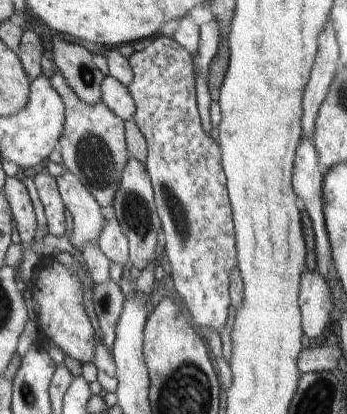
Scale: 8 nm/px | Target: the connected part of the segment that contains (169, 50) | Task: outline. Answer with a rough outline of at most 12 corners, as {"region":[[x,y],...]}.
{"region":[[192,56],[128,58],[167,282],[221,332],[239,266]]}

